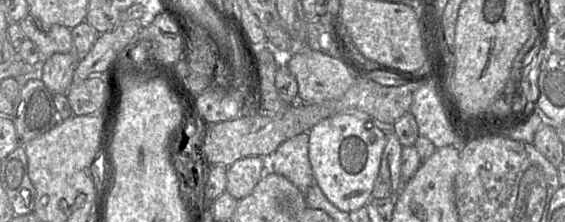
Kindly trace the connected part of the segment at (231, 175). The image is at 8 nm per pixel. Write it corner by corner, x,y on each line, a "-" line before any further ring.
262,157
237,160
227,168
226,191
238,201
247,197
268,169
269,161

